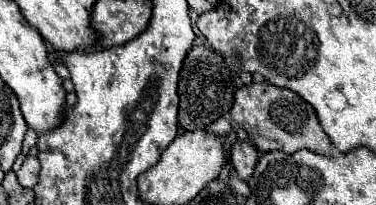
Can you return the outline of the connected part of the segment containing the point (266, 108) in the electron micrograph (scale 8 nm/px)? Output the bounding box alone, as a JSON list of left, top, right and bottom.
[231,83,331,155]

